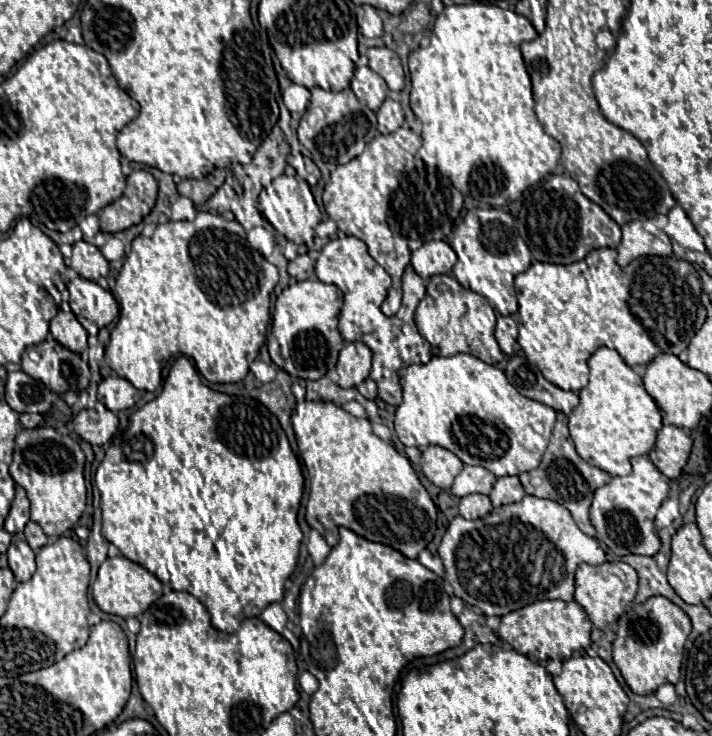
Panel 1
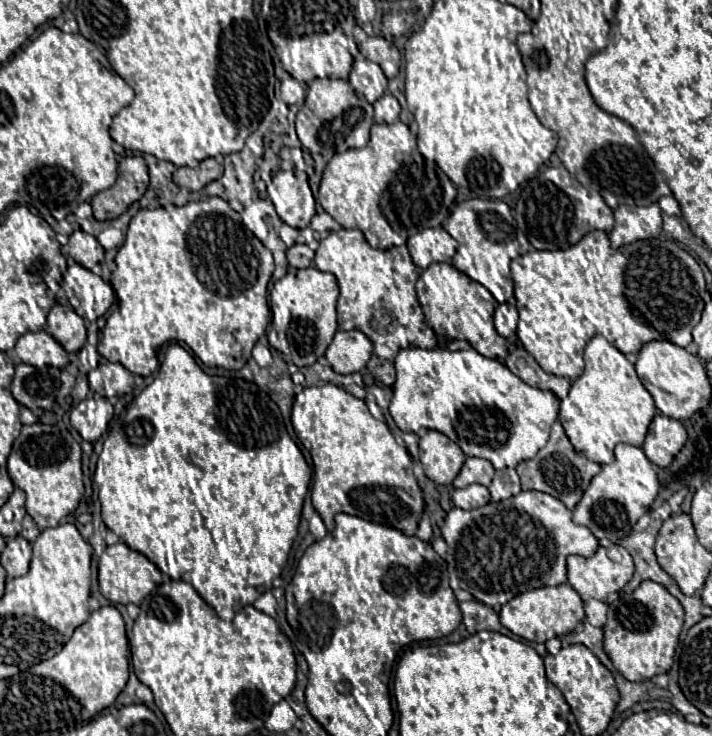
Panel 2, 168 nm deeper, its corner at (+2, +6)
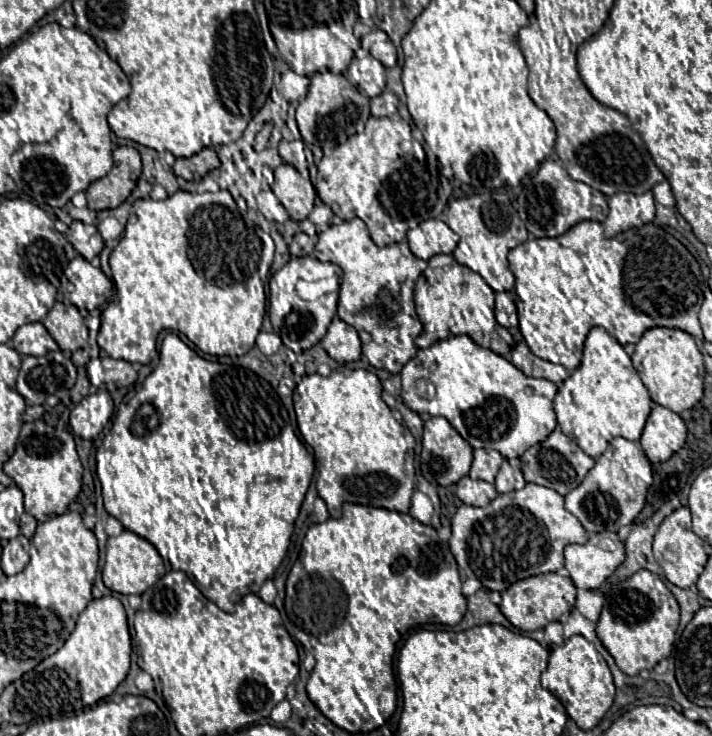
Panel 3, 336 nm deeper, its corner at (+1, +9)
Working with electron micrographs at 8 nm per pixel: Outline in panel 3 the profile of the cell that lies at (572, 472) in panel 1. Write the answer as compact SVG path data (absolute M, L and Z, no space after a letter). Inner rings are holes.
M555 427L553 433L543 443L527 449L521 457L521 469L523 469L525 481L549 487L549 489L557 491L559 495L567 495L573 487L577 487L593 465L595 465L595 459L585 455L577 447L577 443L573 443L567 435L563 435L563 431L559 427Z

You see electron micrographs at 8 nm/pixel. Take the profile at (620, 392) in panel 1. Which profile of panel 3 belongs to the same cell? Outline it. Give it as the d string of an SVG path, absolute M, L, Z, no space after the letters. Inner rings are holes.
M593 327L585 341L581 367L561 383L553 407L561 431L589 457L597 459L605 453L607 443L613 437L639 441L651 413L651 397L623 345L603 327Z

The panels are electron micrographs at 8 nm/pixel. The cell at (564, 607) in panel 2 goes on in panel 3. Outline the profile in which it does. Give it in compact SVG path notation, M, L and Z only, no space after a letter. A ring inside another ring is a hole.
M547 573L547 575L537 575L529 579L521 579L513 583L505 593L501 601L501 613L507 617L507 621L521 629L521 631L537 631L549 625L551 621L559 621L563 613L571 611L575 605L575 585L569 577L557 575L557 573Z

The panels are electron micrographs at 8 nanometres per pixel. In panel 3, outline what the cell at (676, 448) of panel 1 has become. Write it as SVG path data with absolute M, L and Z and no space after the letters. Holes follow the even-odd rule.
M653 405L653 411L641 435L641 447L645 455L653 463L667 461L673 453L677 453L685 445L685 439L687 427L683 419L661 405Z

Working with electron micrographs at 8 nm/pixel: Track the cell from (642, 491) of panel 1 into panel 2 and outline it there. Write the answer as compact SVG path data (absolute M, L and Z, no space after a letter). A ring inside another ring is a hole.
M618 444L614 448L614 462L604 464L602 470L592 478L584 496L572 510L572 520L586 526L598 540L600 538L624 538L632 532L636 520L644 516L658 494L658 476L652 462L646 458L642 448L630 444Z

